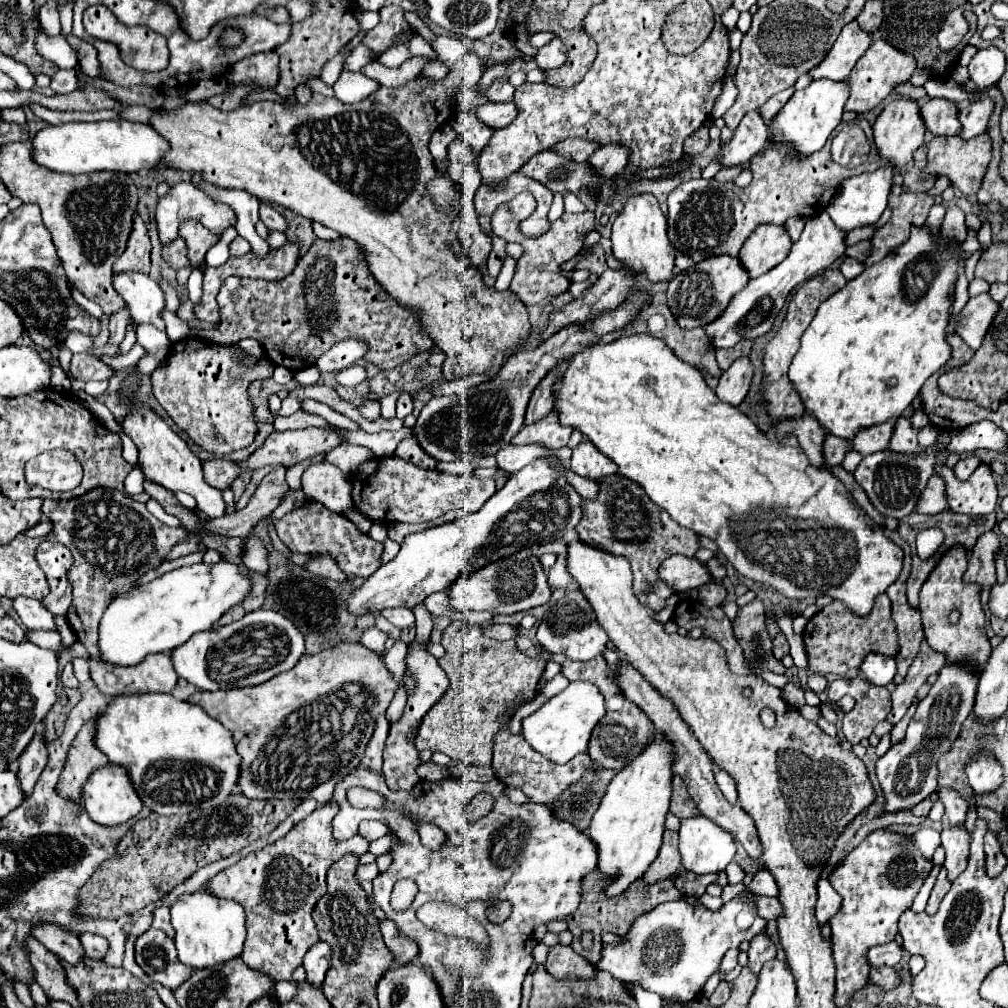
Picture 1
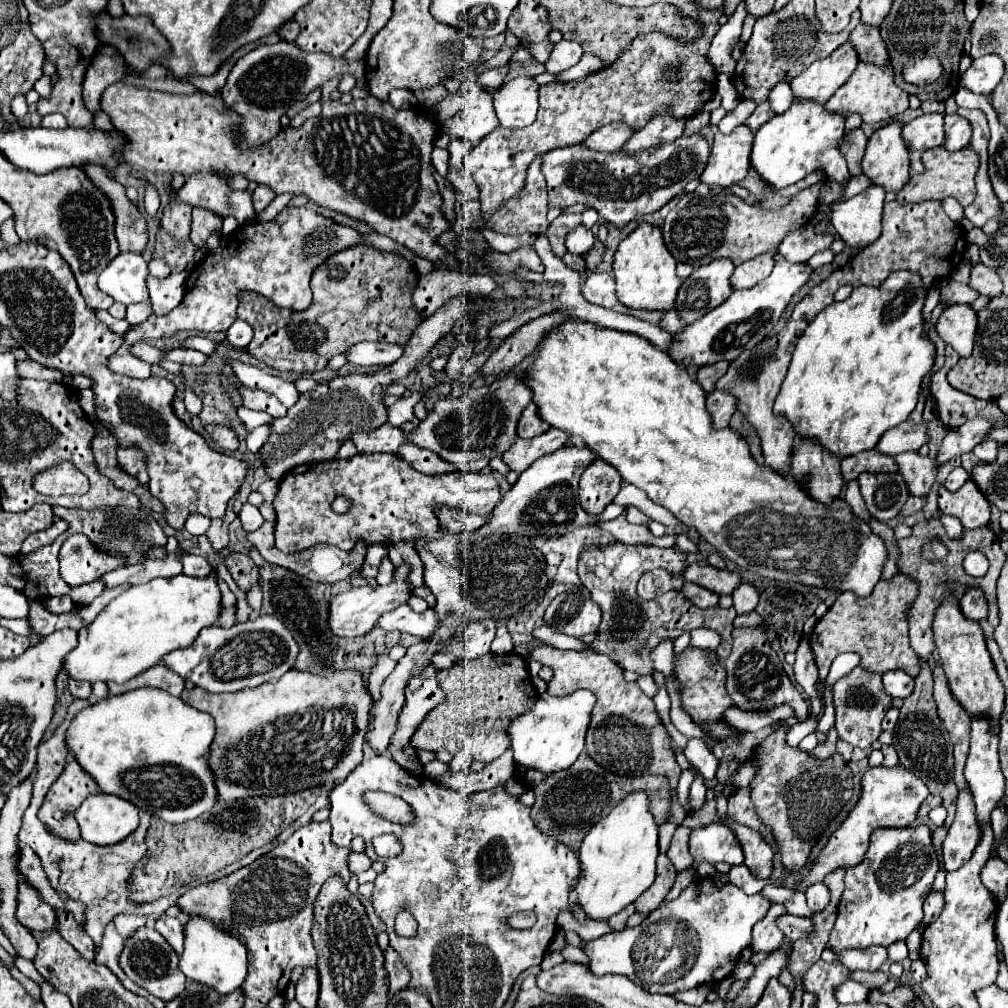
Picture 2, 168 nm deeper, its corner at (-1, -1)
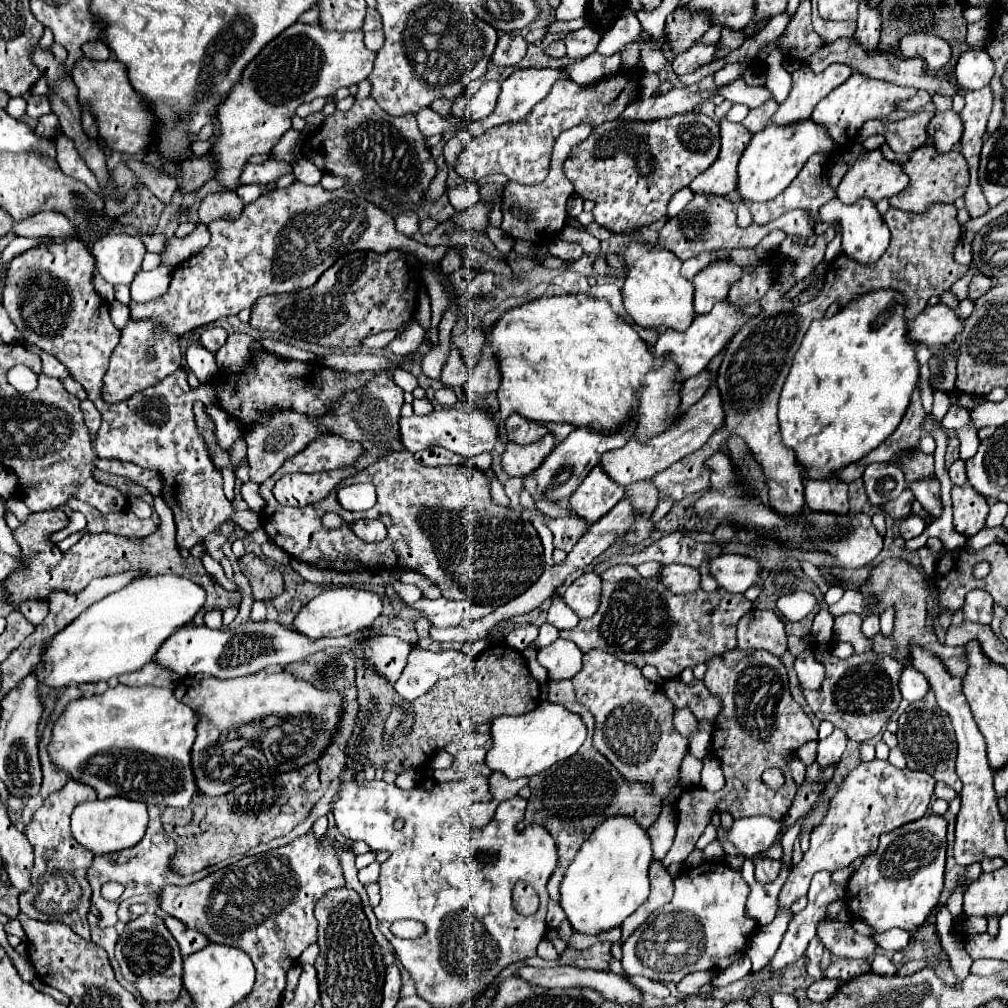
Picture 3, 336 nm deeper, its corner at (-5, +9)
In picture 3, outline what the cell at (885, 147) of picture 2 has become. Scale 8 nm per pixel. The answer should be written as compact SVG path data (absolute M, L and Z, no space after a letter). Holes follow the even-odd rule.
M875 149L867 155L861 155L853 163L837 187L837 197L845 205L851 205L861 197L877 203L881 199L891 199L903 191L907 183L909 179L901 171L901 165L885 161L881 151Z

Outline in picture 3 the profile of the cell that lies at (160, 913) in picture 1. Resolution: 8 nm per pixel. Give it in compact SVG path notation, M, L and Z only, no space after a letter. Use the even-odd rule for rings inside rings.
M165 917L165 925L167 925L167 929L171 931L171 935L175 937L175 941L179 943L183 957L187 957L187 955L191 955L191 953L207 947L207 943L209 943L209 939L207 939L203 933L187 929L179 919Z

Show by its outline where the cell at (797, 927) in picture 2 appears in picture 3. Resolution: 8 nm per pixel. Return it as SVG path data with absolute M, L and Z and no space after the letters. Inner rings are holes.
M823 921L819 923L817 937L823 941L825 949L837 957L849 959L871 959L877 951L877 945L871 937L859 935L851 923L839 921Z

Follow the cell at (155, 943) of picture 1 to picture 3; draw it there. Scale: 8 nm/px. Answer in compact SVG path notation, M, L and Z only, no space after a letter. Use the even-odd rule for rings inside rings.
M141 915L137 919L131 919L125 925L125 931L119 935L117 947L115 947L115 959L121 967L123 977L133 983L133 987L139 991L139 995L149 1003L171 1003L179 997L183 983L183 957L179 953L179 945L165 927L163 919L159 915Z

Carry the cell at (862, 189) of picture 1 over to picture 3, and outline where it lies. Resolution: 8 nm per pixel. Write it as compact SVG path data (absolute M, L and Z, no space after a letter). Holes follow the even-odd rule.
M835 197L827 205L823 205L819 213L821 213L821 219L823 219L823 223L821 223L823 227L827 227L827 225L831 225L831 221L839 219L841 237L843 237L841 247L843 247L843 253L849 259L855 259L857 263L875 263L887 251L887 247L889 247L889 227L885 225L879 211L875 209L875 205L869 199L859 199L853 205L843 205Z

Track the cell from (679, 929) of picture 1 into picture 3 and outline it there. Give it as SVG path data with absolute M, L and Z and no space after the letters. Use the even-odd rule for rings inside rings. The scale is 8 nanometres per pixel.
M703 861L699 867L687 869L679 877L675 877L675 895L671 903L661 907L657 915L651 915L647 923L643 923L625 943L623 943L623 969L629 975L641 975L653 981L673 981L679 983L685 975L693 971L711 971L711 969L727 969L735 959L743 957L743 949L747 945L749 935L755 931L757 923L753 919L747 919L745 915L745 903L747 903L749 887L741 877L741 871L735 871L727 867L723 861ZM671 943L679 943L677 949L681 953L673 953Z

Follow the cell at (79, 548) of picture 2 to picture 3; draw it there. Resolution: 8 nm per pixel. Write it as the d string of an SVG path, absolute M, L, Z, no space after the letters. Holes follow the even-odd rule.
M161 496L154 497L154 509L160 518L159 527L153 535L145 539L123 539L117 535L89 535L85 533L67 553L61 553L55 543L51 543L51 533L57 533L59 529L67 527L67 515L61 509L51 509L51 511L41 511L41 513L31 513L27 523L13 531L15 541L21 545L21 553L17 557L19 569L9 575L3 581L3 587L7 587L7 603L13 607L19 607L23 601L29 599L39 599L47 601L53 591L65 591L65 593L79 593L87 587L87 583L95 577L103 575L115 575L119 571L145 571L145 575L155 577L155 575L165 575L165 573L175 573L181 577L187 577L201 585L207 591L207 601L203 605L203 611L195 615L193 625L203 625L203 615L211 609L227 609L227 607L237 607L241 603L241 591L225 591L219 583L215 583L209 575L205 579L205 569L201 563L197 563L197 569L191 567L191 559L183 559L179 555L179 547L175 543L175 522L171 509Z

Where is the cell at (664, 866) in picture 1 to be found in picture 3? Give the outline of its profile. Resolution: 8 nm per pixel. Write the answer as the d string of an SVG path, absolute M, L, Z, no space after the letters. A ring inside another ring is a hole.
M653 861L651 867L649 867L649 881L651 881L651 893L649 893L649 899L631 915L627 917L627 921L623 921L621 925L621 943L641 925L647 921L647 917L667 905L671 901L671 895L673 895L673 879L671 875L667 873L667 869L659 863L659 861Z

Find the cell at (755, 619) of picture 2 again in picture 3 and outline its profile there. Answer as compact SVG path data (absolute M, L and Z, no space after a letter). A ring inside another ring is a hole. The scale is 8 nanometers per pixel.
M749 611L737 623L737 649L765 649L781 659L787 651L783 621L773 611Z

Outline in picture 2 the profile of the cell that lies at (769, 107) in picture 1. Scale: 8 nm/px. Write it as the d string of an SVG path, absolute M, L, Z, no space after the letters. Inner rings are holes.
M765 101L765 103L757 105L757 109L751 113L751 117L749 117L745 123L747 123L747 127L751 127L753 131L757 131L757 129L759 129L763 123L767 123L771 117L773 117L771 103L769 103L769 101Z

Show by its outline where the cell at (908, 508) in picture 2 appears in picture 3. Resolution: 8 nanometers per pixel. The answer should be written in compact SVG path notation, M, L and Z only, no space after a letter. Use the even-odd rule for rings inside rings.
M905 489L897 499L887 501L887 503L883 505L883 511L885 511L887 515L891 515L893 519L903 519L903 517L907 517L907 515L909 515L913 499L915 499L915 497L913 497L911 489Z

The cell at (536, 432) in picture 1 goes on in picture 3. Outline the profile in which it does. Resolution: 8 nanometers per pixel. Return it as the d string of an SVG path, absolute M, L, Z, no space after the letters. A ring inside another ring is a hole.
M549 433L541 441L531 443L531 445L507 443L507 449L501 459L503 471L509 477L525 477L543 463L543 459L549 455L553 447L555 447L555 439Z

